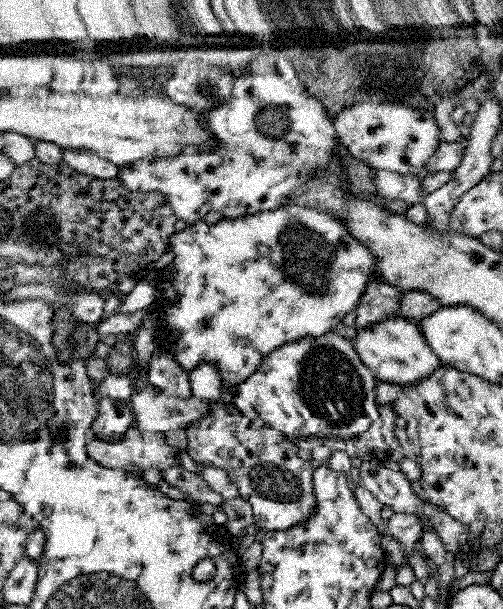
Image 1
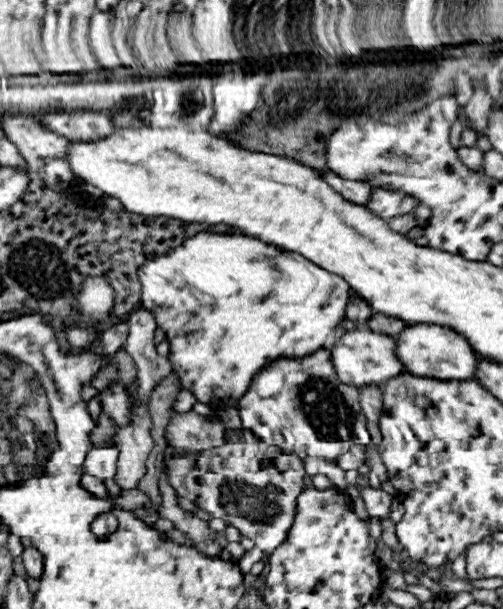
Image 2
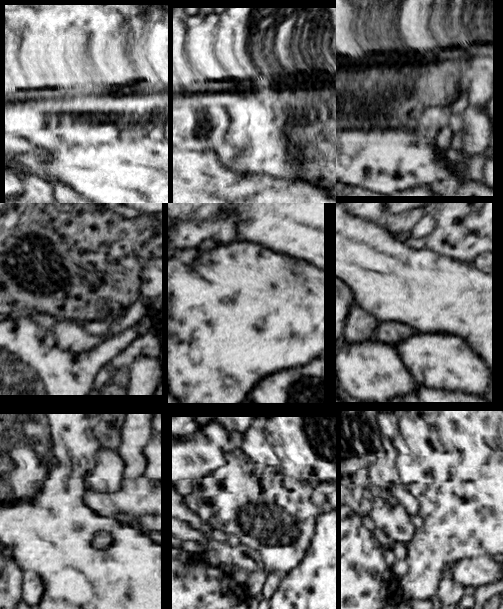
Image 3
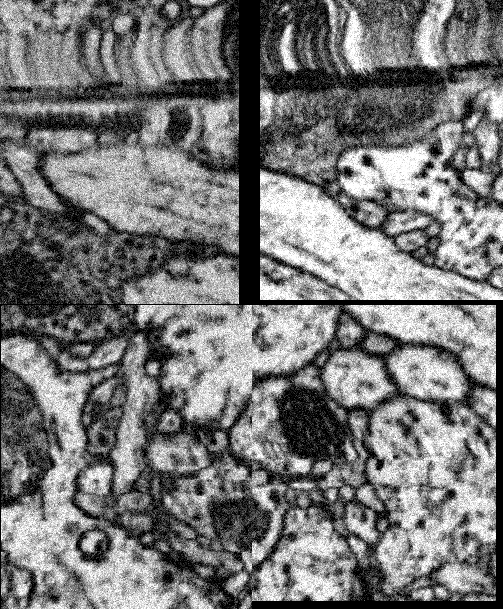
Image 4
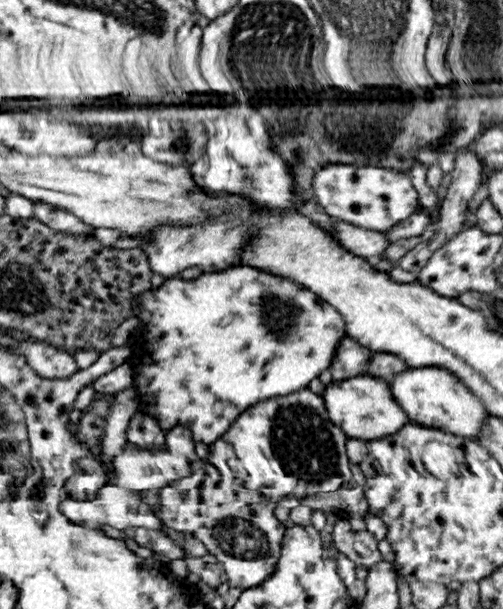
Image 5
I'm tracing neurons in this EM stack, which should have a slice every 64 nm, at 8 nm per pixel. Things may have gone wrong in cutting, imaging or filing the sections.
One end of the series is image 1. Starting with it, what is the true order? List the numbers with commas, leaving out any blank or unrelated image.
1, 5, 3, 4, 2

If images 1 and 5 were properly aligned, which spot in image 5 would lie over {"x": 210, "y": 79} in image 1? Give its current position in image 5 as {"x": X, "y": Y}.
{"x": 187, "y": 138}

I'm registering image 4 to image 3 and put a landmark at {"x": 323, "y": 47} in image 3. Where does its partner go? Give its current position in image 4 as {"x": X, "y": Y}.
{"x": 324, "y": 49}

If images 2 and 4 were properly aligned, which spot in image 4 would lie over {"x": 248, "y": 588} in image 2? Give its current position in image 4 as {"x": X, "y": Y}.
{"x": 235, "y": 608}

